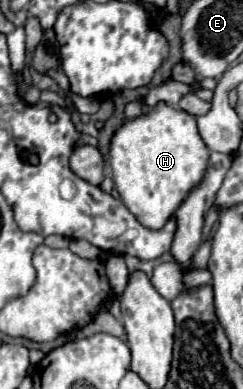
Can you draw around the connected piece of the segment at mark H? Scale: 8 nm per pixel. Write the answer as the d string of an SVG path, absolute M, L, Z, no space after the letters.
M159 103L155 109L151 109L147 115L141 115L133 121L127 121L111 139L111 151L109 151L109 165L113 171L115 187L127 205L127 209L139 219L141 225L147 229L161 229L177 211L177 207L185 201L185 197L191 193L193 187L197 187L207 171L209 165L209 147L199 135L195 117L177 109L169 107L165 103Z

